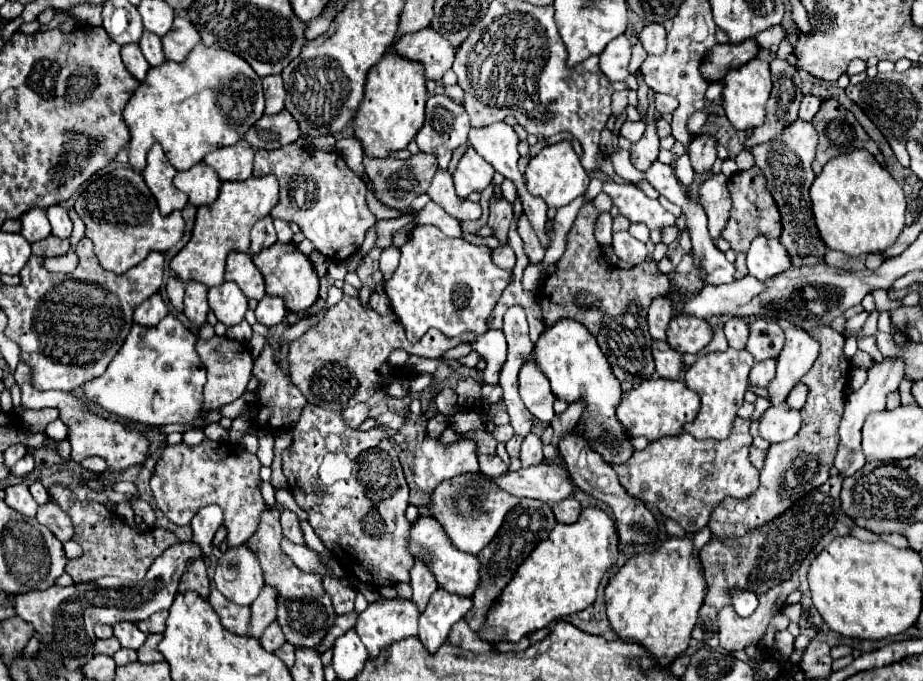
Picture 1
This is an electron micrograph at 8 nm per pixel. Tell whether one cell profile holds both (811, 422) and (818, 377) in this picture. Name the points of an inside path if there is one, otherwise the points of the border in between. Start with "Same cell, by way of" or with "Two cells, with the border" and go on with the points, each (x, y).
Same cell, by way of (811, 399)

